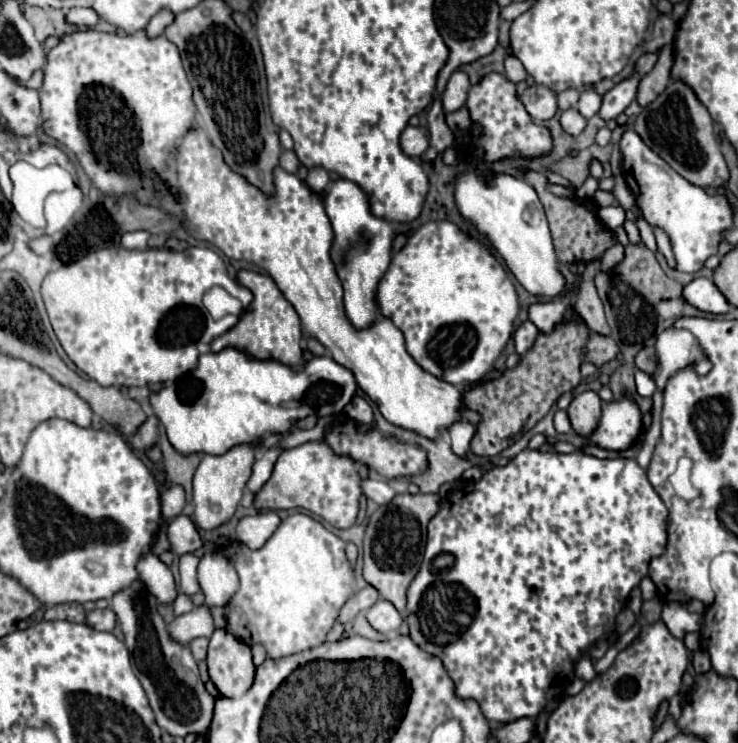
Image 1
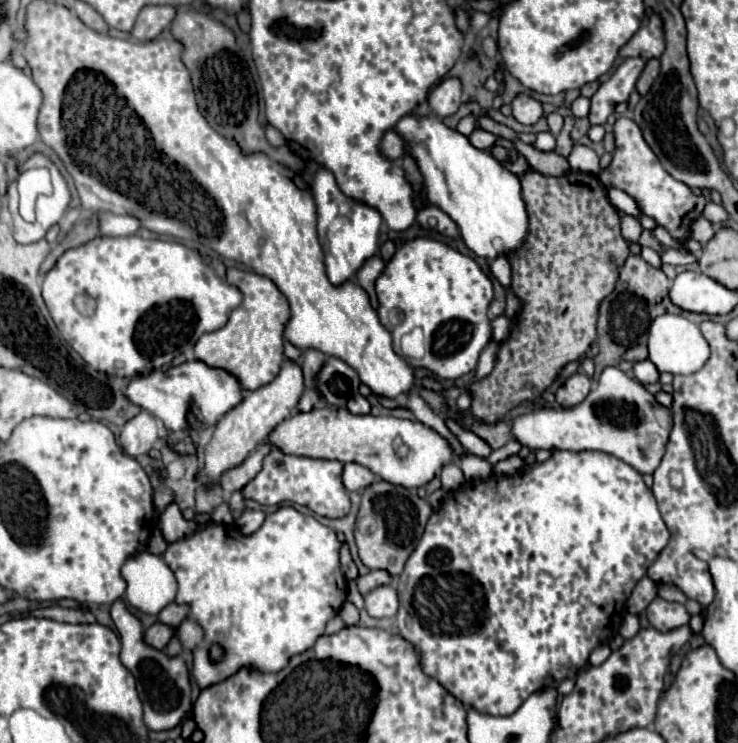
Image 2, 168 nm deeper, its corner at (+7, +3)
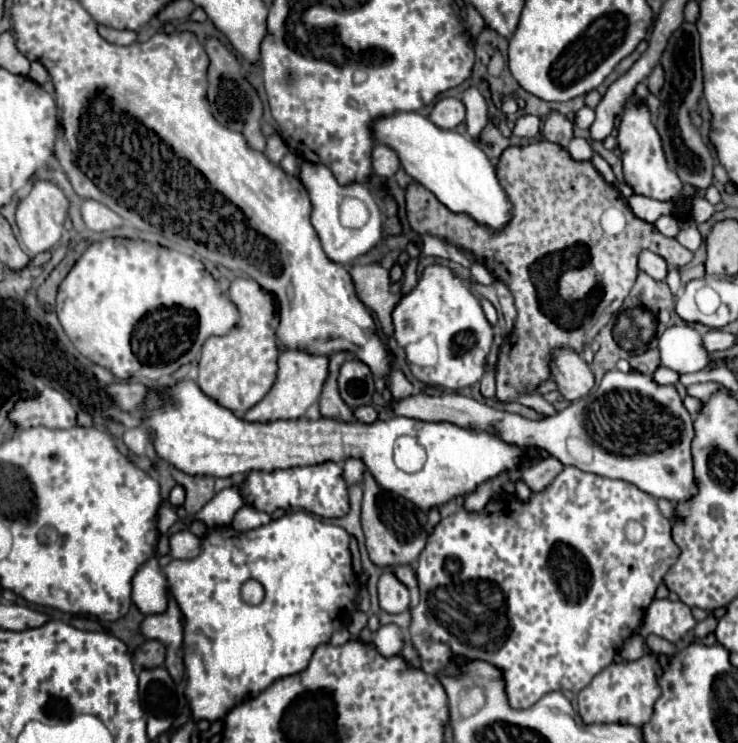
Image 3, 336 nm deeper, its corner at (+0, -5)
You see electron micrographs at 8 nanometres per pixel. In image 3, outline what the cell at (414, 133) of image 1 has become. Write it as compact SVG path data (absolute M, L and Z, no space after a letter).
M375 144L373 146L373 172L377 176L393 176L399 170L401 162L399 156L395 154L393 148L385 146L385 144Z

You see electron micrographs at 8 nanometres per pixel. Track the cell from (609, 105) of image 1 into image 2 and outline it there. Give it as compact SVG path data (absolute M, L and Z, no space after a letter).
M626 58L616 70L614 74L600 84L598 92L590 98L590 114L588 120L590 124L604 124L608 120L608 116L614 112L616 104L626 102L630 92L636 86L638 76L644 70L644 60L642 58Z

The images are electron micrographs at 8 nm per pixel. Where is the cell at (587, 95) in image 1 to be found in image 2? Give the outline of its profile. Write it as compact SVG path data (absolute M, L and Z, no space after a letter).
M578 96L578 98L572 102L570 108L572 108L572 114L574 114L576 118L588 116L588 112L590 112L590 100L584 98L584 96Z

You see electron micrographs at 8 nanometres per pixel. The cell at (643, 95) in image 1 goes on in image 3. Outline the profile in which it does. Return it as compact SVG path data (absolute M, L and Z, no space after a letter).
M655 66L653 72L647 78L647 88L649 88L651 94L657 96L659 90L661 90L661 86L663 86L663 68L661 66Z

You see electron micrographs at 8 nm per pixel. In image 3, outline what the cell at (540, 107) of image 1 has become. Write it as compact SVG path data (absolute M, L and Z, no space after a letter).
M525 114L515 122L513 134L519 138L533 138L539 134L539 128L541 128L541 118L537 118L533 114Z

